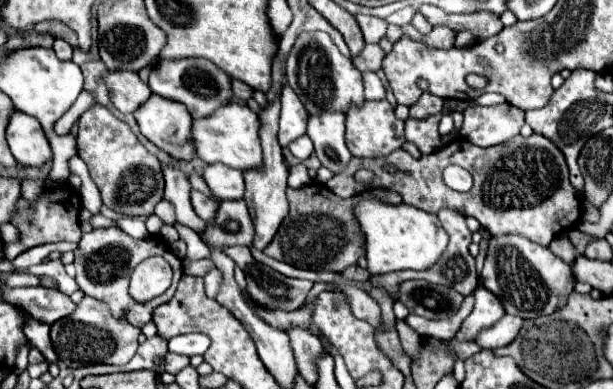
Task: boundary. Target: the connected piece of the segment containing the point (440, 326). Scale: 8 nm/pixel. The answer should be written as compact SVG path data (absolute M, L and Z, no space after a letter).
M474 293L465 297L462 305L458 308L456 314L448 314L444 316L444 320L426 320L426 318L420 318L416 314L408 314L404 318L404 322L416 330L420 336L434 336L434 338L440 338L440 340L452 340L454 334L458 332L460 324L469 315L474 307Z

